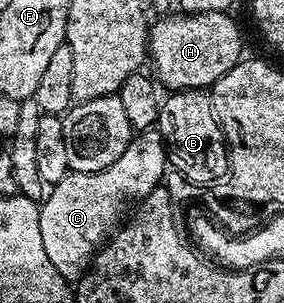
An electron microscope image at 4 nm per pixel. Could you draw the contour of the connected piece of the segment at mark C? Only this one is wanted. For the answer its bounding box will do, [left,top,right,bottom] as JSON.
[39,129,165,281]

